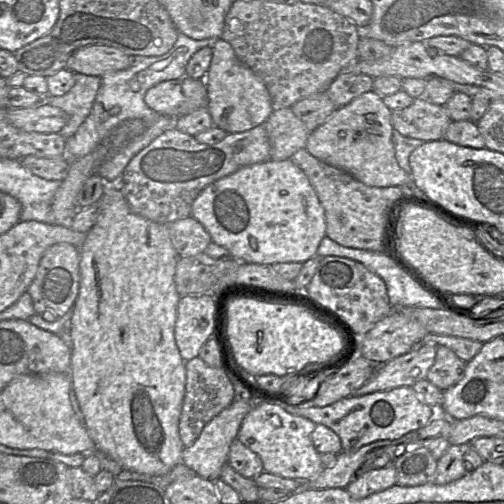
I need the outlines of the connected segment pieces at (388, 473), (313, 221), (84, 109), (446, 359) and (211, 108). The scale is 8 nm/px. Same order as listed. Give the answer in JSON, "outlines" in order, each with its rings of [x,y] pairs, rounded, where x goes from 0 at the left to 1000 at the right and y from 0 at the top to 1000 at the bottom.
{"outlines":[[[[778,919],[762,927],[732,927],[702,948],[685,968],[706,990],[734,984],[788,960],[788,938]]],[[[579,315],[528,319],[486,329],[468,341],[440,351],[411,367],[389,391],[381,405],[379,429],[391,435],[415,460],[421,478],[450,492],[458,510],[486,522],[506,522],[518,526],[542,526],[548,522],[595,520],[603,522],[629,506],[629,494],[637,476],[647,468],[645,419],[639,411],[631,387],[603,339],[591,331]]],[[[147,145],[149,167],[125,190],[85,190],[81,204],[119,214],[135,228],[135,238],[117,266],[129,276],[151,264],[179,226],[192,185],[200,173],[202,155]]],[[[883,687],[867,692],[863,718],[847,740],[845,754],[875,776],[909,760],[921,742],[925,718]]],[[[433,77],[423,91],[423,111],[407,165],[413,185],[411,218],[425,250],[452,266],[486,262],[524,244],[546,216],[526,165],[494,133],[480,125],[460,91]]]]}

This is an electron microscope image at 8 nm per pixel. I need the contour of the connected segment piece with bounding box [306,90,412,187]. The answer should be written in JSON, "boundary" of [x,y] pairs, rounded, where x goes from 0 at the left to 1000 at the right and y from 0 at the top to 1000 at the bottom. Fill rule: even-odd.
{"boundary":[[[746,183],[720,185],[669,218],[613,268],[607,296],[623,312],[679,335],[734,371],[812,367],[817,347],[790,325],[778,282],[776,218]]]}

